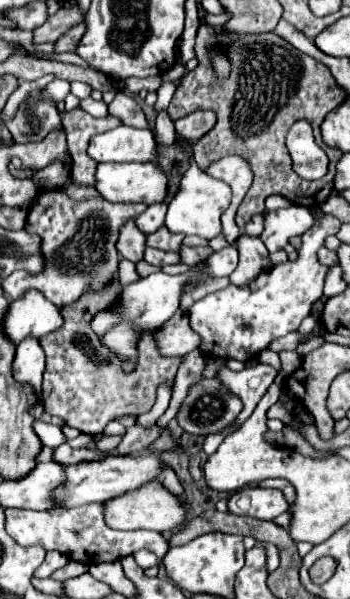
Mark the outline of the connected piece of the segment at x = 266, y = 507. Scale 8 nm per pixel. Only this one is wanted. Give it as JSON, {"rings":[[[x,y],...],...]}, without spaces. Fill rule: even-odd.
{"rings":[[[245,486],[233,492],[227,500],[227,510],[237,516],[251,516],[259,520],[273,520],[289,508],[281,490]]]}

